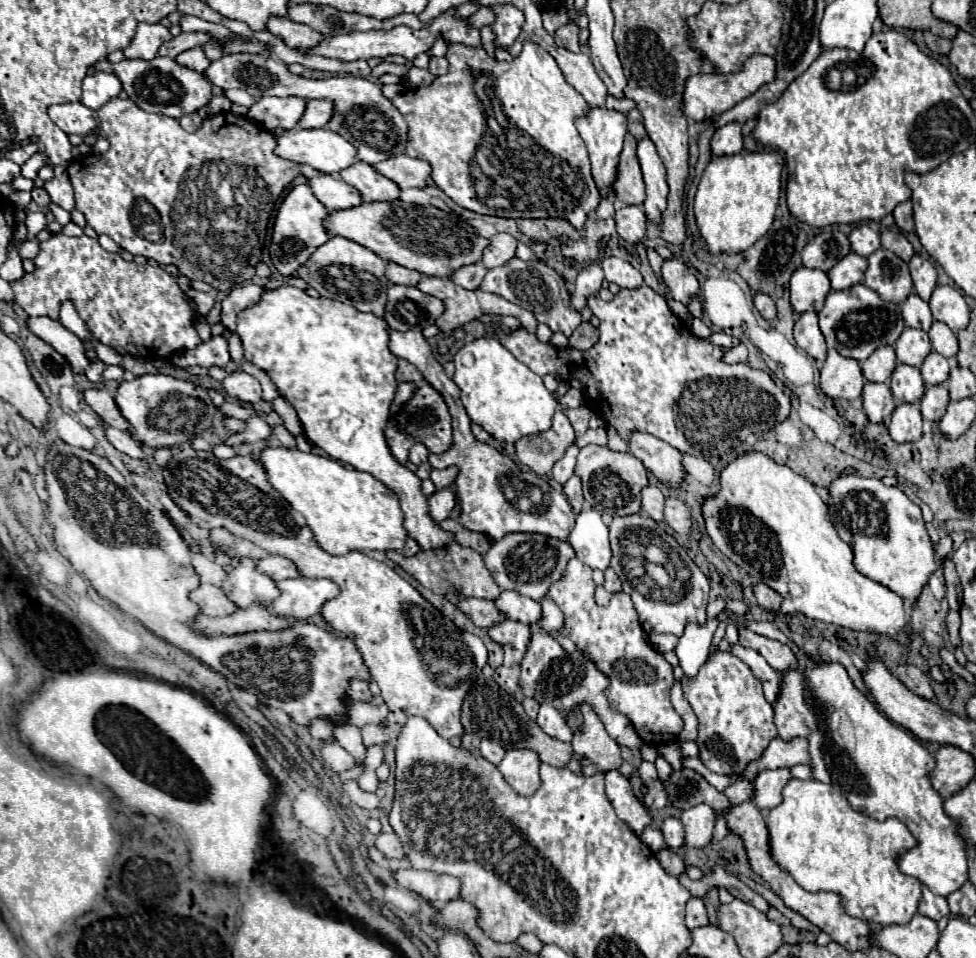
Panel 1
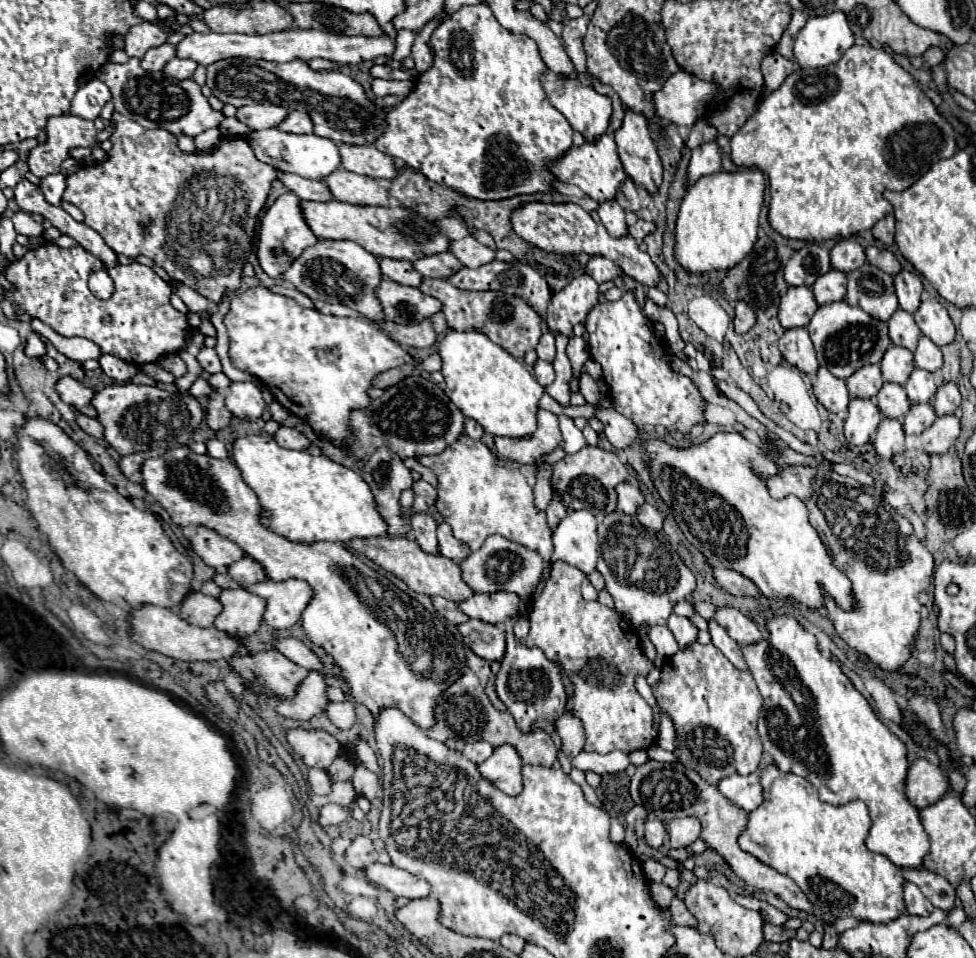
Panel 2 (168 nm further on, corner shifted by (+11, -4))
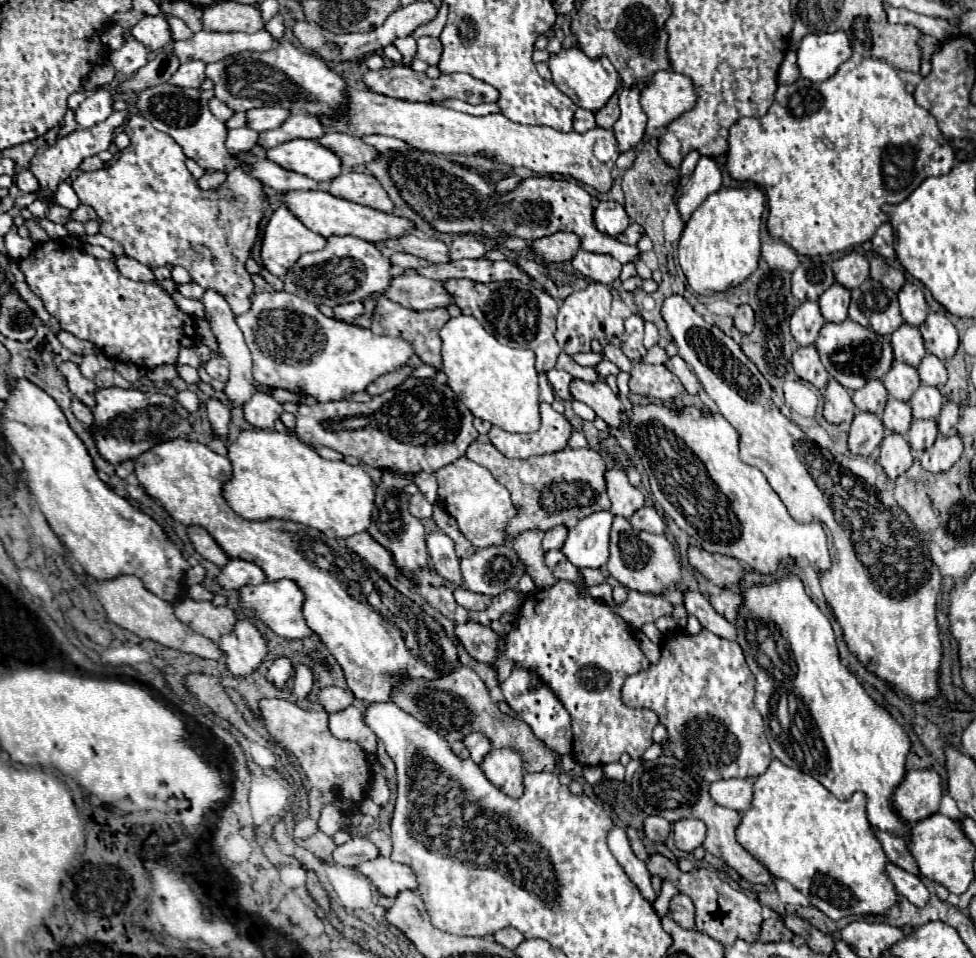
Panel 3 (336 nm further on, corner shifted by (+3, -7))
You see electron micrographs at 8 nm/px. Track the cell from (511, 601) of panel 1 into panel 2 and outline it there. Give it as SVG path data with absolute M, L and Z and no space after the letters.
M496 592L496 594L474 594L472 598L458 602L456 606L468 618L476 618L490 624L502 624L508 616L516 614L518 604L520 596L508 592Z

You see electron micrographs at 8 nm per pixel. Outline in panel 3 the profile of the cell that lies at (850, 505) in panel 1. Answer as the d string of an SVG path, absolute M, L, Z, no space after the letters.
M668 297L662 307L662 317L668 323L672 341L678 345L680 357L692 365L708 397L720 407L720 413L730 421L730 425L738 429L742 461L752 467L758 467L764 473L766 481L778 493L788 513L796 521L816 521L828 535L832 567L830 571L820 575L820 585L832 607L834 617L838 619L844 631L848 649L874 675L896 685L908 697L916 701L928 701L936 697L938 667L942 659L942 645L936 625L936 597L940 593L942 575L930 559L928 543L918 535L918 529L908 519L906 511L900 507L884 505L866 481L856 477L838 461L830 463L830 459L824 457L824 453L828 451L820 449L814 441L810 441L806 433L798 425L788 421L772 403L766 379L756 369L756 365L742 353L742 349L718 327L708 325L684 297Z

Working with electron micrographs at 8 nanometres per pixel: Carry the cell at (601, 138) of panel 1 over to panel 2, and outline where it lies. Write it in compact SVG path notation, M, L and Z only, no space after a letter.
M548 68L542 74L542 86L544 86L544 92L548 94L548 100L552 102L552 106L558 108L568 118L572 128L582 132L586 140L594 140L606 132L606 126L608 126L608 120L612 114L612 104L610 104L608 96L598 94L592 86L588 86L576 78L556 74L554 70L548 70Z

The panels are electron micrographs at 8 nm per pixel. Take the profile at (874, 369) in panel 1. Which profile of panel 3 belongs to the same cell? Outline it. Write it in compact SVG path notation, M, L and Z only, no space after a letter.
M868 379L862 389L856 389L852 393L852 401L860 411L870 411L880 415L888 401L888 391L880 379Z

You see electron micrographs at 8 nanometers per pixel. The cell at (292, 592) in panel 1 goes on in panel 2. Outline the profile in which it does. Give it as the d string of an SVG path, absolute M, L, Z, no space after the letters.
M292 578L284 582L258 582L248 586L246 590L266 600L264 620L276 630L292 628L300 620L302 610L312 598L310 586L302 580Z

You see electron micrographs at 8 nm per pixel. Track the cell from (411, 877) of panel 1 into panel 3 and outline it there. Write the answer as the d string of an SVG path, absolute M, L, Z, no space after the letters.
M376 857L372 861L366 861L364 865L358 865L360 873L364 873L384 897L394 899L400 891L416 891L418 881L412 869L408 865L390 861L386 857Z

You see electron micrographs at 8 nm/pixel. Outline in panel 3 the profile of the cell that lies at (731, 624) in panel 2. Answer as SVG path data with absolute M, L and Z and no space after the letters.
M722 589L720 595L710 595L710 603L716 609L716 613L720 613L722 617L726 617L730 623L736 623L738 611L742 607L742 595L734 593L730 589Z

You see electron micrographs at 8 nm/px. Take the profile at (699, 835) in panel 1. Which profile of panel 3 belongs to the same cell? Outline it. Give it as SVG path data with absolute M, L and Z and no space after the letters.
M684 819L674 823L674 843L684 853L692 853L694 849L702 847L704 837L706 825L700 819Z

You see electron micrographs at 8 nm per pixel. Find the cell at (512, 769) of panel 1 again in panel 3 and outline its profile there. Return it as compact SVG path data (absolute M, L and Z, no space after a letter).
M494 749L482 761L484 775L508 797L520 797L524 793L524 765L522 755L514 749Z

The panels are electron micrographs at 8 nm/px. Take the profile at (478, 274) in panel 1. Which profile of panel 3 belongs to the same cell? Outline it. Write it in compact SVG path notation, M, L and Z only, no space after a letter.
M408 235L402 237L400 241L386 241L380 245L386 245L400 253L416 255L420 259L426 259L428 263L450 263L448 245L444 245L442 241L426 241L426 239L418 239L416 235Z

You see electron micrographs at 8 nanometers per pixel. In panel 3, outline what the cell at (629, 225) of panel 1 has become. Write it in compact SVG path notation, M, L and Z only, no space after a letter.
M600 201L594 209L594 223L602 233L618 237L628 229L630 217L616 201Z

